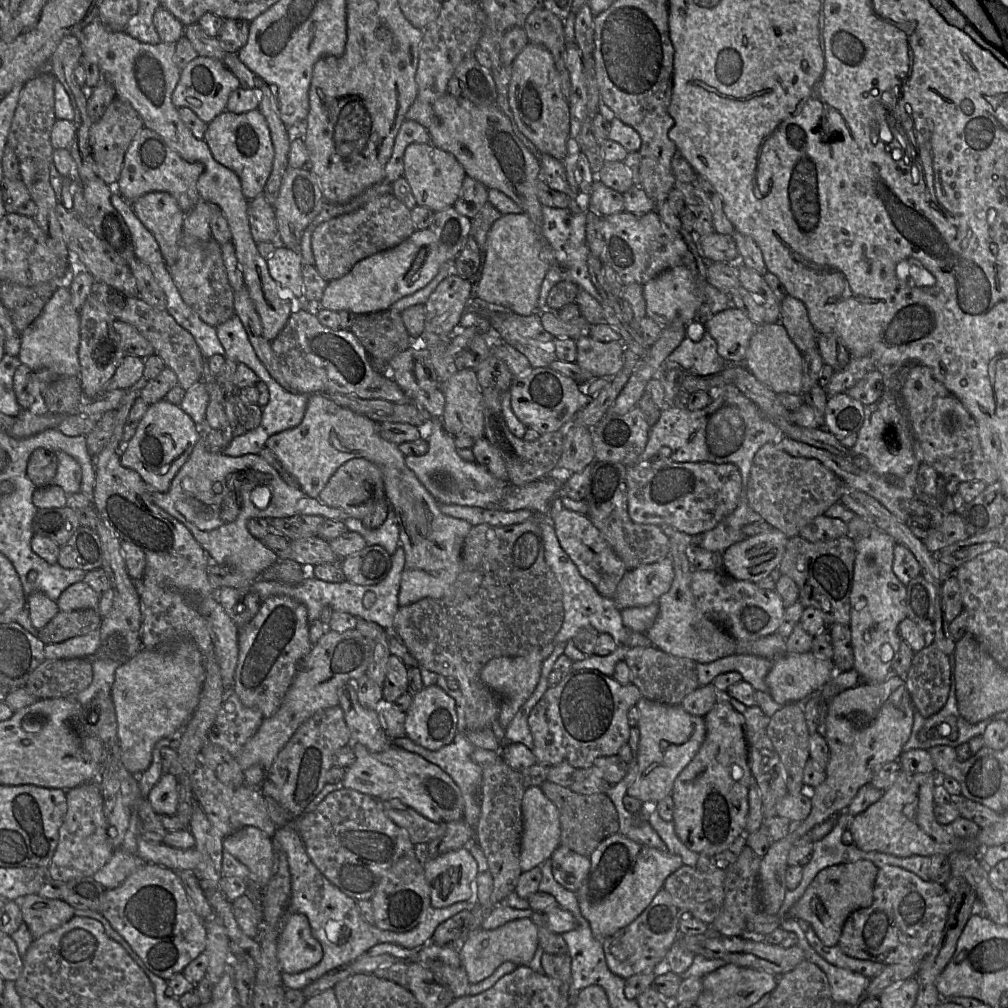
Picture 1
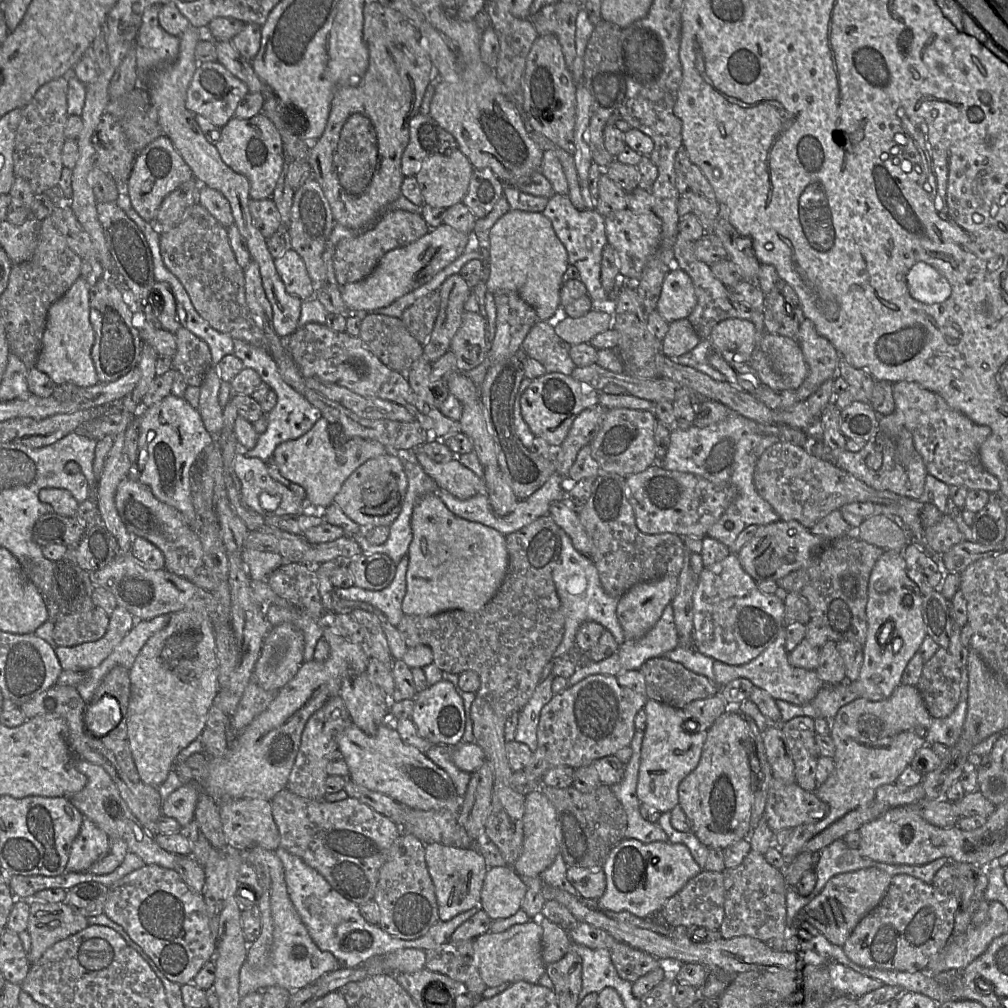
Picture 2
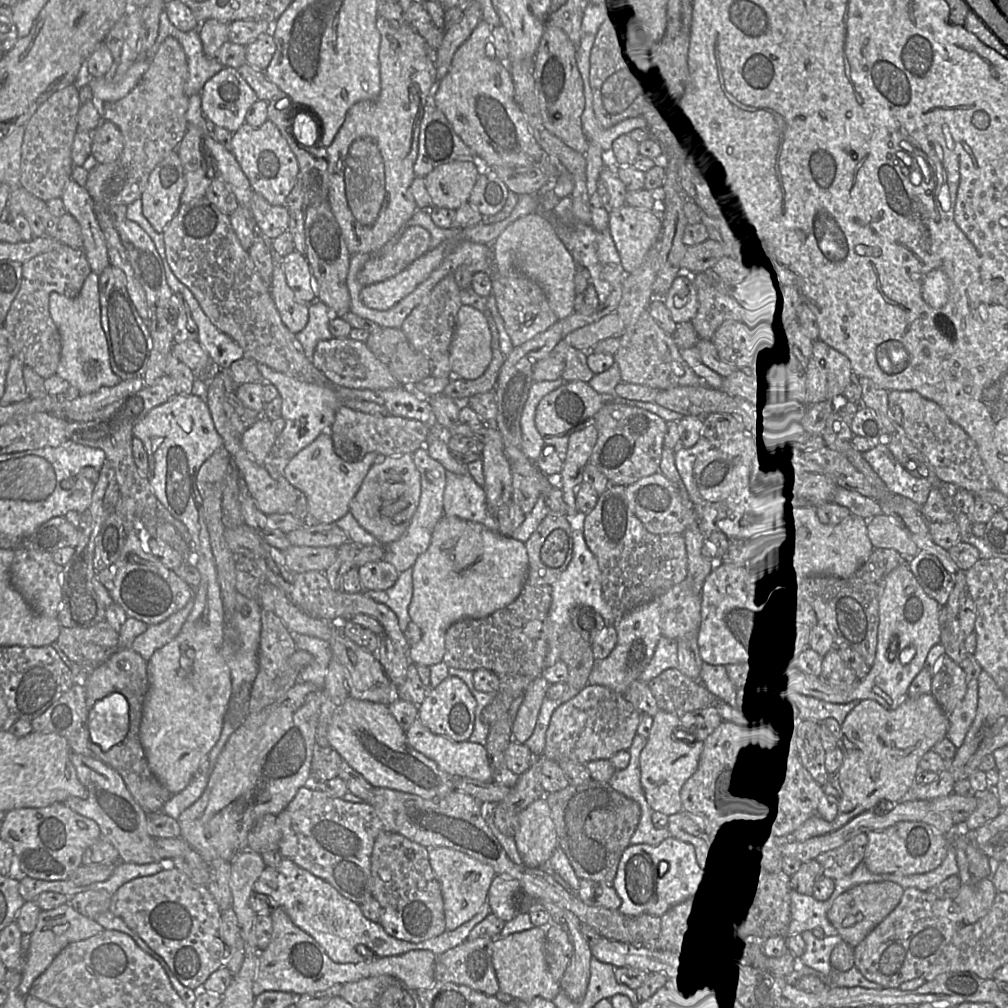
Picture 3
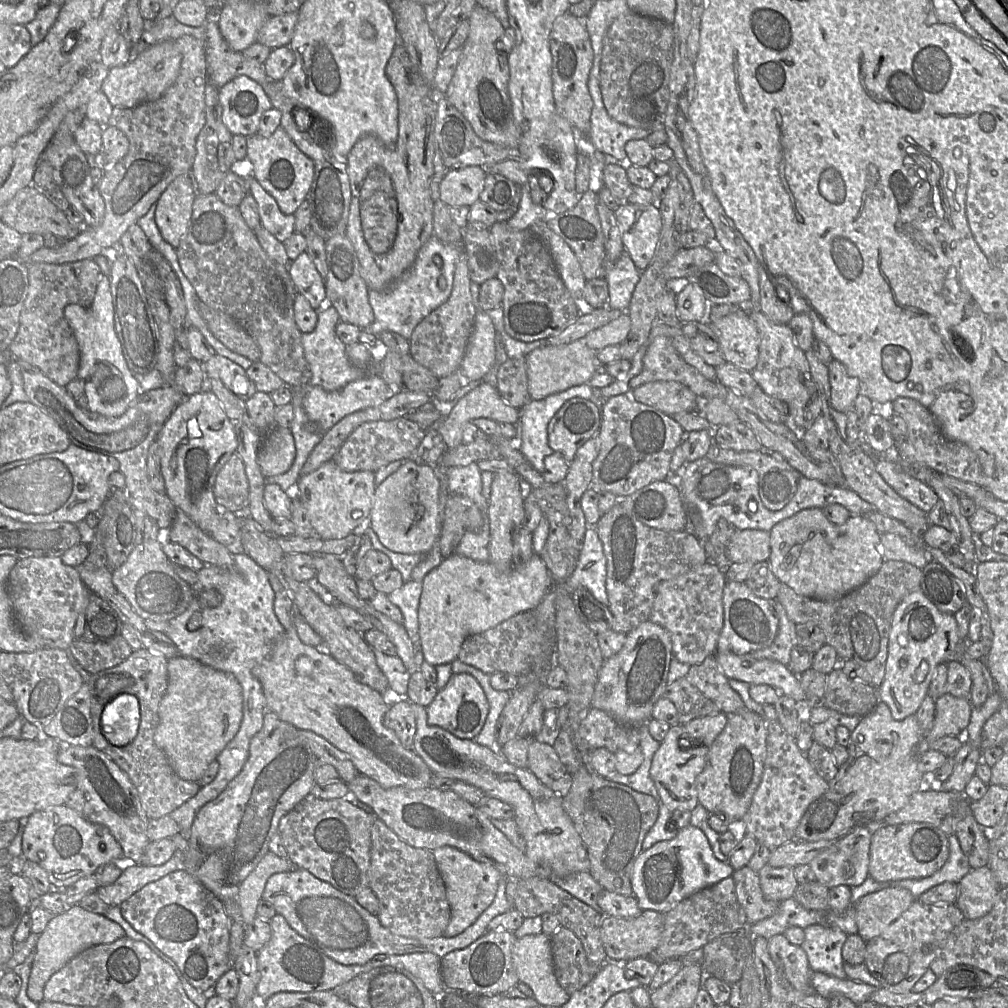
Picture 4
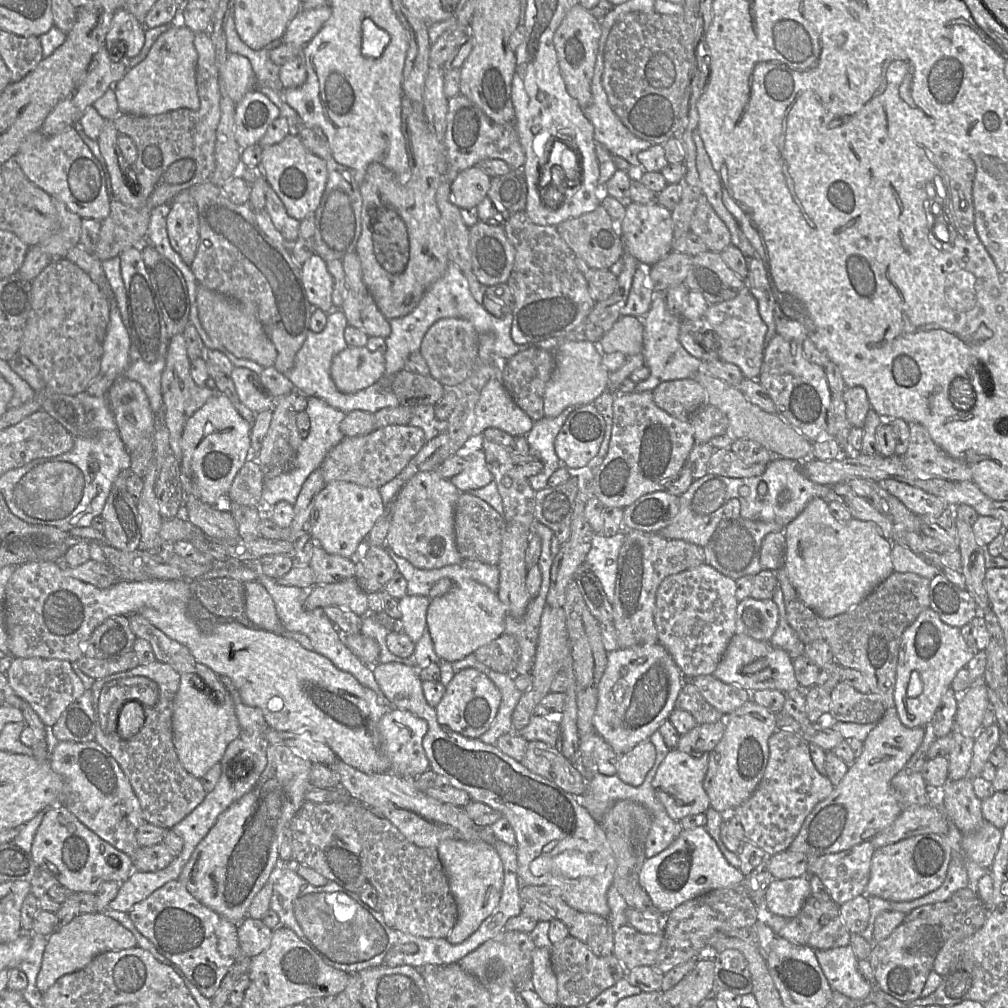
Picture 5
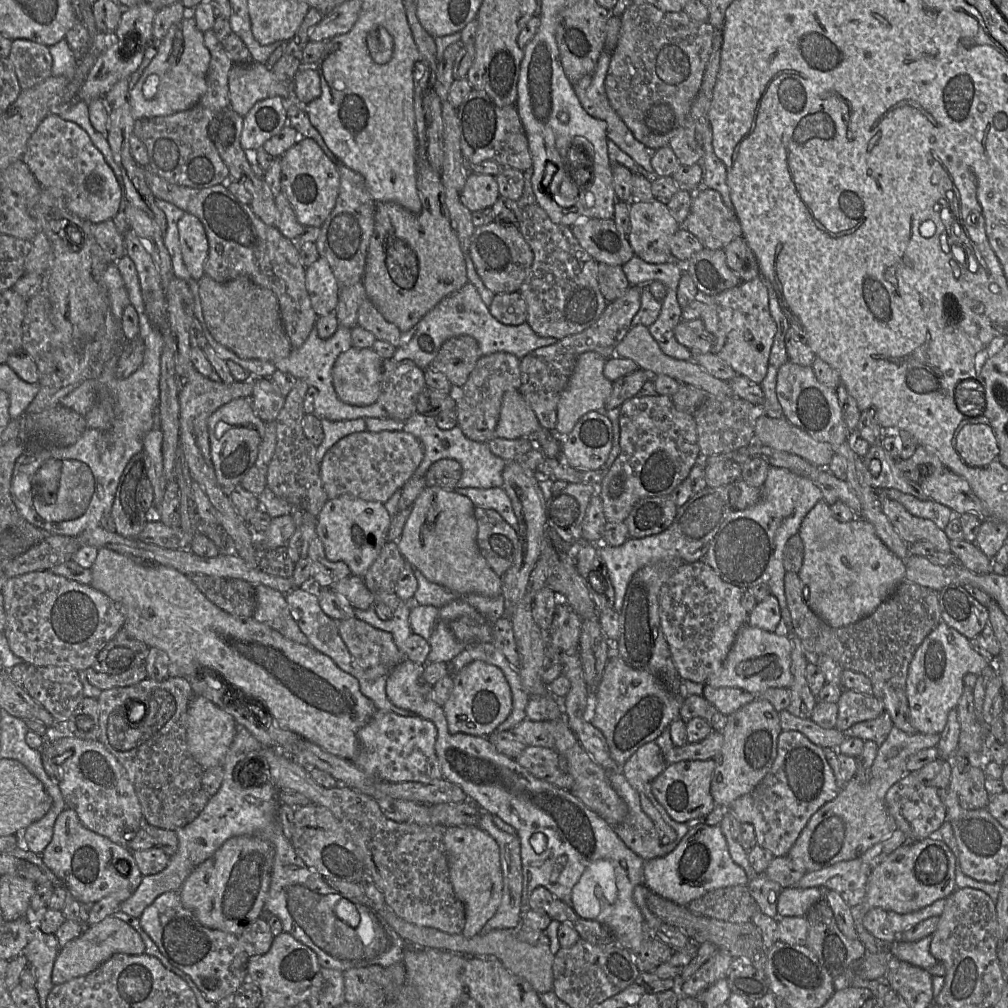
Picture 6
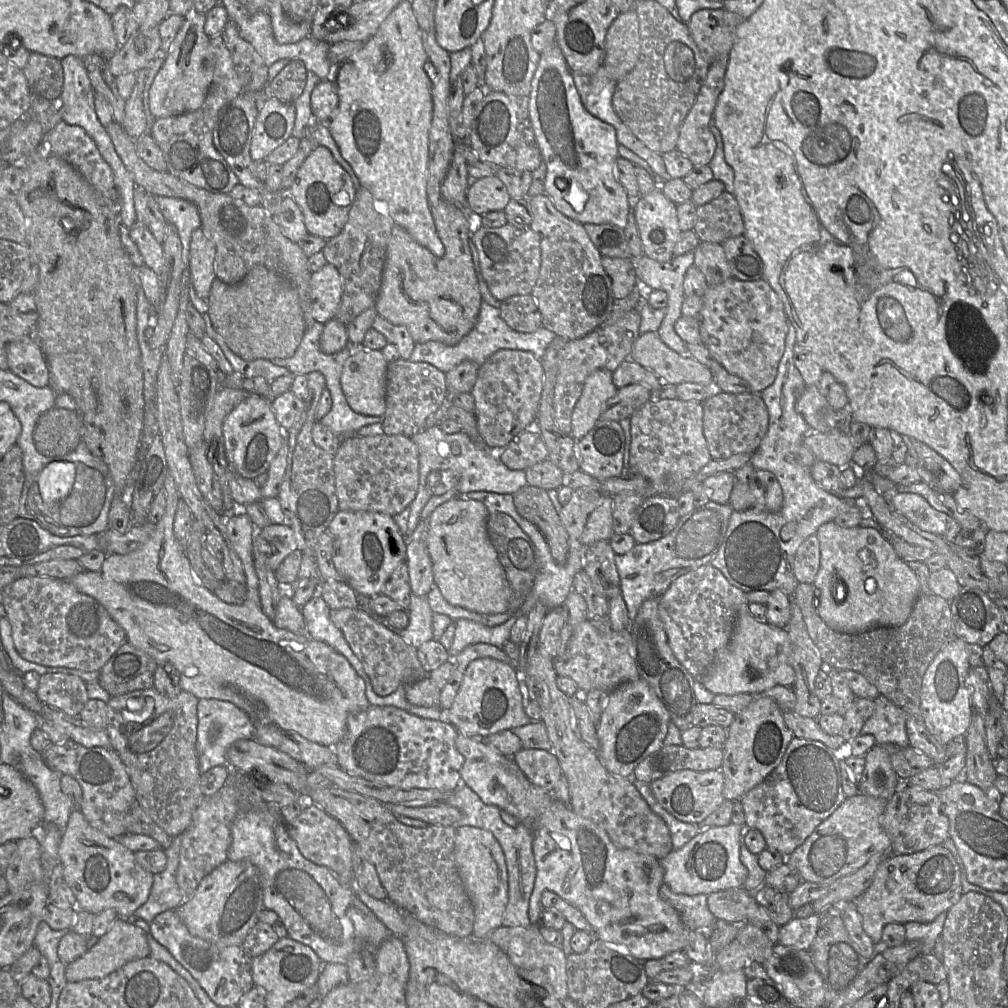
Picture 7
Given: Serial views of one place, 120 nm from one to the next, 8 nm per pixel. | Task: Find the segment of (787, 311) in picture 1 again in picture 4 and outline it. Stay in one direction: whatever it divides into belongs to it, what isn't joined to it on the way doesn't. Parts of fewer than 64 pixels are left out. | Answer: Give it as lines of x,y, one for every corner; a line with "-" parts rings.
833,359
827,366
831,387
830,403
835,410
846,413
852,409
860,393
860,381
850,376
844,364
836,359

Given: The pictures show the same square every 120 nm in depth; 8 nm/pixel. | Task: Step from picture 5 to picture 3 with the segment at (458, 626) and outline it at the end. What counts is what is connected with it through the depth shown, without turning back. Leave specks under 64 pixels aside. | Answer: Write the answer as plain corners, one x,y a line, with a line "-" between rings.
443,515
432,531
431,542
428,549
418,556
413,567
411,568
413,580
413,596
409,604
408,613
411,620
421,629
422,637
416,645
410,646
408,648
407,655
410,662
415,665
420,664
427,667
441,663
445,654
445,634
448,628
453,623
465,618
485,618
495,611
512,603
521,593
528,573
528,564
529,560
525,544
518,539
514,539
513,537
509,536
503,536
497,531
491,530
480,523
466,521
455,516

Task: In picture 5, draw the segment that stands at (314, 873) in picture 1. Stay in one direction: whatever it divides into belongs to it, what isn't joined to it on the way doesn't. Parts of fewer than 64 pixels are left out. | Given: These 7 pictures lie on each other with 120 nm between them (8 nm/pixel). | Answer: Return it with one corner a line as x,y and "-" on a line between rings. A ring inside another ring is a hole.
498,839
494,841
493,846
504,870
499,903
478,929
459,944
452,944
446,938
419,937
393,929
385,923
381,912
365,904
359,894
345,890
331,881
324,886
314,886
299,876
295,870
290,869
288,862
280,863
283,873
273,885
269,905
279,916
281,925
292,929
326,964
349,974
374,966
410,965
421,969
428,965
457,963
484,942
501,933
509,918
521,914
516,848
-
406,943
416,944
417,951
398,952
397,946

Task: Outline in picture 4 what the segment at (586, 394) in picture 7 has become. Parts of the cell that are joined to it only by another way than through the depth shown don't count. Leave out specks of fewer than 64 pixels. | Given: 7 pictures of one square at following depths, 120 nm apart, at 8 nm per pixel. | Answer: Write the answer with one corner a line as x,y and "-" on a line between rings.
576,340
569,344
539,347
529,353
525,358
531,399
541,400
573,386
587,384
603,366
597,358
597,352
589,348
582,340

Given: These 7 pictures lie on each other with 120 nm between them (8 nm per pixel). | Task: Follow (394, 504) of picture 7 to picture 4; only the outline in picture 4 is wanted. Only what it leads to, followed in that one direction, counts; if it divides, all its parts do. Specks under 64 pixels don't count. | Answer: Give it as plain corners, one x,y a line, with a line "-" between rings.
406,417
388,421
366,422
350,434
332,460
346,472
377,472
391,462
408,459
420,445
426,432
416,422

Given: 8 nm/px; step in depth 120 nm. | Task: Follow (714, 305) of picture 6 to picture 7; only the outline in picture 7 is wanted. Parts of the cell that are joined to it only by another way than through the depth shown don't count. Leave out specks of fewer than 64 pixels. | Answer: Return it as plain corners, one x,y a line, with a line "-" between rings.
731,277
719,285
708,287
697,318
702,344
728,373
745,380
752,393
759,394
774,382
785,351
789,319
782,301
766,280
741,281

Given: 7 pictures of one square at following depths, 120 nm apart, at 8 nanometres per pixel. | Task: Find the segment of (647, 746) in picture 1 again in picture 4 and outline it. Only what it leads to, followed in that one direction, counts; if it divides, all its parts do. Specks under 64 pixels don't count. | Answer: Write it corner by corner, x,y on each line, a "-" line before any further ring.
684,724
670,726
667,735
660,743
658,750
652,758
650,777
656,787
664,806
670,811
692,812
699,805
696,780
703,771
709,747
698,746
686,748
679,745
679,738
683,732

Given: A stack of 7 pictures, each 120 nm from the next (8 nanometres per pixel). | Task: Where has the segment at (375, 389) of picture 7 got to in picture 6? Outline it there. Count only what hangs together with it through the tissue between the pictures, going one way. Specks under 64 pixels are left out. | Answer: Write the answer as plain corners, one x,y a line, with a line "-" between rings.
355,348
341,353
332,368
332,382
340,400
354,406
377,402
383,358
372,348

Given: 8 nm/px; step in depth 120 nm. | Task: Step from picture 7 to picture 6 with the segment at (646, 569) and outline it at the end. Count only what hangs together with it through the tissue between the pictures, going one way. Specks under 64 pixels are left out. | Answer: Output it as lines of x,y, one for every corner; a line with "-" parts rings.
742,479
724,486
707,486
697,493
693,493
685,504
677,508
673,523
665,531
643,538
630,537
625,543
616,547
606,545
603,542
594,544
598,546
598,554
607,567
614,587
615,602
613,608
617,612
622,607
625,592
632,576
639,569
674,558
681,559
685,564
704,559
721,524
733,511
730,504
729,491
734,486
739,490
735,502
736,510
745,510
761,498
762,488
752,487

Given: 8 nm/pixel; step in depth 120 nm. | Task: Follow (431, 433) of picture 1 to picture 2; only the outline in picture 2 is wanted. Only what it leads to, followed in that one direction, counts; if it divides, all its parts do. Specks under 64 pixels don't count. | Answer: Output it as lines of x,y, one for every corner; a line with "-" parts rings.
417,452
416,457
424,471
435,480
439,489
444,489
459,499
468,499
478,493
484,493
484,479
462,465
458,458
441,463
424,452

